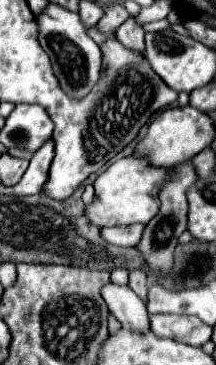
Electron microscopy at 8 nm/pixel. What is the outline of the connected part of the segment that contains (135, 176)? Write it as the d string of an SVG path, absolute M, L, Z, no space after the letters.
M127 156L113 162L103 174L99 174L93 182L95 200L85 206L85 218L97 228L109 226L129 226L135 222L147 224L159 212L157 188L161 188L161 180L165 180L165 168L153 168L147 160Z

